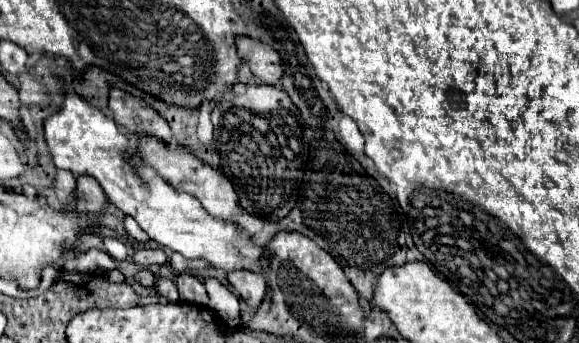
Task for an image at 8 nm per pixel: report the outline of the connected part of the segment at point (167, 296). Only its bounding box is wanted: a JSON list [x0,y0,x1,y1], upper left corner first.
[153,278,179,302]

